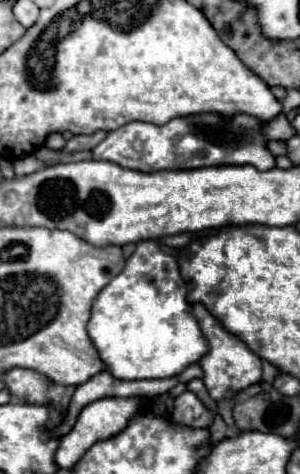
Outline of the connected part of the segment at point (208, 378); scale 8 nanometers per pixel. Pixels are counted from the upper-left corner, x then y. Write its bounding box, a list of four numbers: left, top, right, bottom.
[192,304,262,400]

